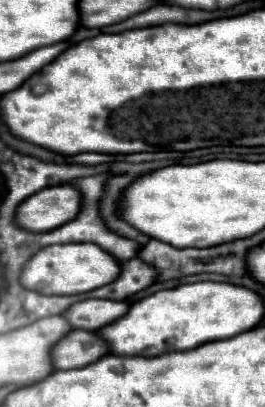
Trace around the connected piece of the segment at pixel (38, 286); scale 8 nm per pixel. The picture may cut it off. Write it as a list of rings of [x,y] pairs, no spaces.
[[[56,244],[40,248],[20,272],[20,284],[40,294],[86,294],[110,284],[120,272],[120,262],[96,244]]]

